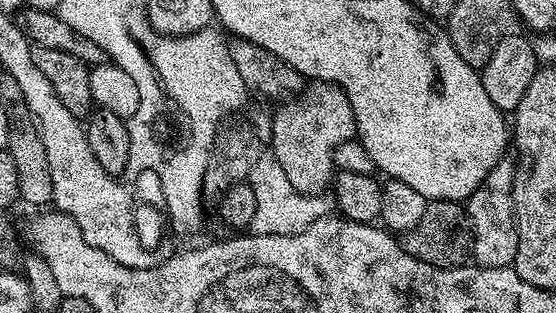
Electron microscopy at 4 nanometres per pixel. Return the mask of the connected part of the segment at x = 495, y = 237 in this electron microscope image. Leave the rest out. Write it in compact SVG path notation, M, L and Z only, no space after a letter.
M503 158L484 178L480 188L477 188L470 199L465 201L466 218L470 226L470 251L474 256L473 263L480 268L509 268L516 258L518 249L518 235L516 234L516 222L514 221L514 207L512 206L512 182L514 181L514 164L509 159Z

